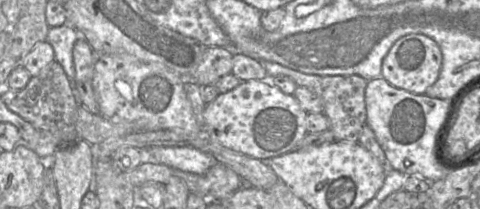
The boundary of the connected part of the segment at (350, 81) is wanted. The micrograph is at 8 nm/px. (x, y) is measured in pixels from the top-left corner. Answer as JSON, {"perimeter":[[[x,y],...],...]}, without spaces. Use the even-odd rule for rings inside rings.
{"perimeter":[[[259,60],[269,76],[284,75],[290,77],[297,86],[308,87],[319,95],[323,102],[323,113],[330,123],[329,130],[335,141],[357,142],[360,132],[366,124],[367,112],[365,104],[365,89],[368,81],[358,75],[320,76],[306,74],[284,67],[278,63]]]}

